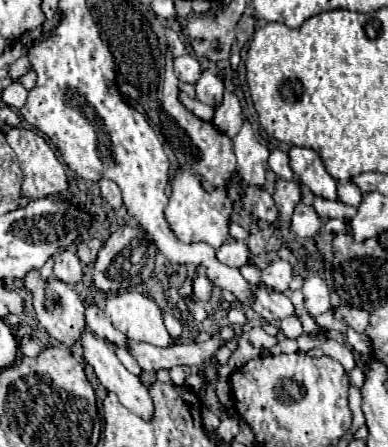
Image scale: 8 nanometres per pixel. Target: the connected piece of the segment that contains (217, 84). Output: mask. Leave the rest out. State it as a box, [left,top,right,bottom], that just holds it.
[195,70,223,106]

